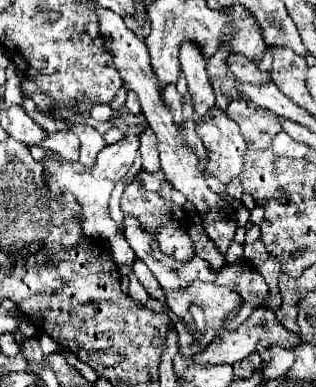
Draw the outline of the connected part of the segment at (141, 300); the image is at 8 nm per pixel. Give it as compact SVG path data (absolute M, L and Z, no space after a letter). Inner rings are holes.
M129 272L129 294L137 304L145 304L149 300L149 294L145 292L145 288L139 284L137 276L133 272Z

